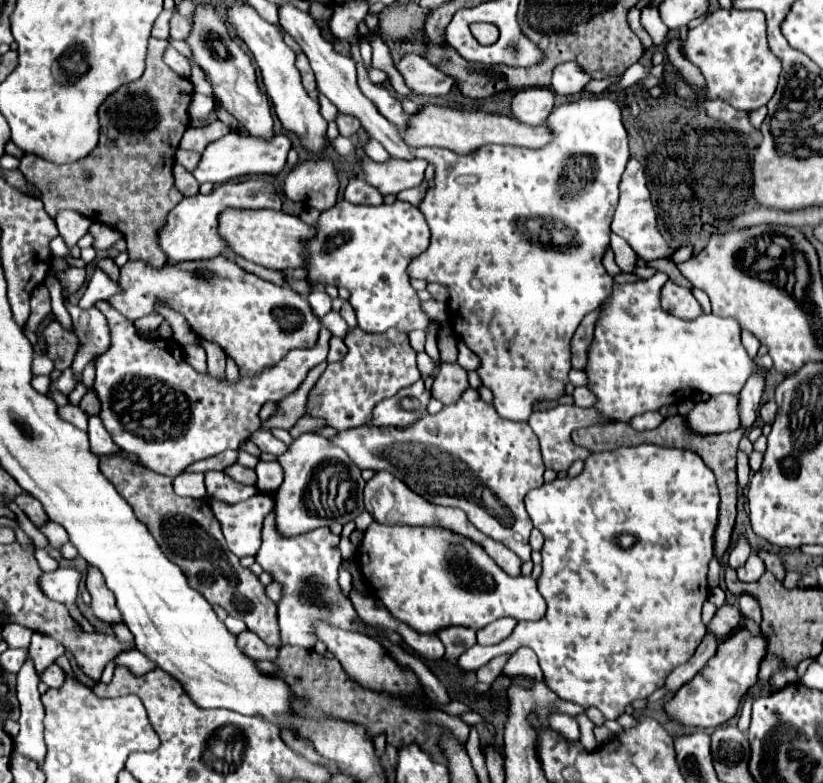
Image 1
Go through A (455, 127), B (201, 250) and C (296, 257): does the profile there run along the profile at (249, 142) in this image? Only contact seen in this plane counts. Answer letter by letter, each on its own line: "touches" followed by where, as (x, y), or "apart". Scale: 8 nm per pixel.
A: apart
B: touches (241, 178)
C: apart

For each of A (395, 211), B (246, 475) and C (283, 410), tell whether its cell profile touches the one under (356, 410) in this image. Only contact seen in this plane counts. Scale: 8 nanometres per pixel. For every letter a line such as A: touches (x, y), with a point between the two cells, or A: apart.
A: touches (382, 331)
B: apart
C: touches (312, 387)

